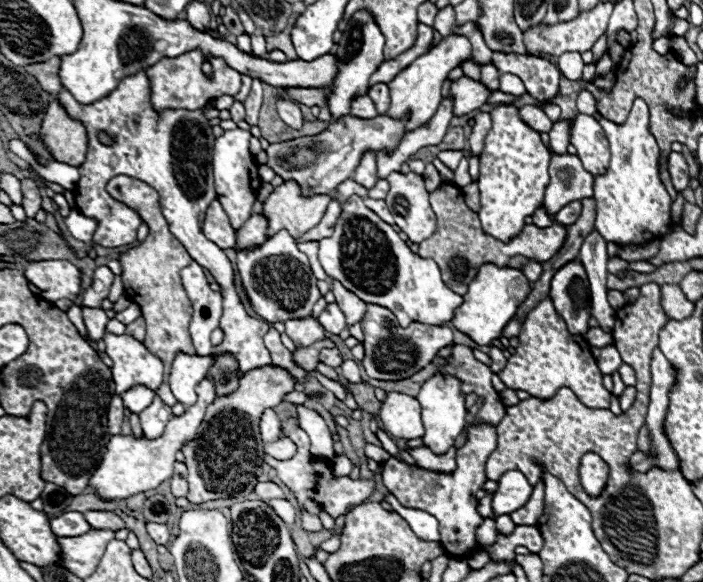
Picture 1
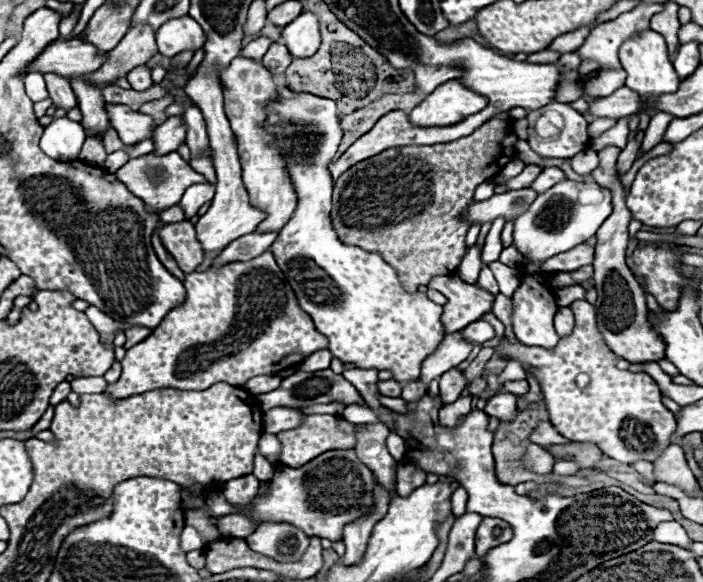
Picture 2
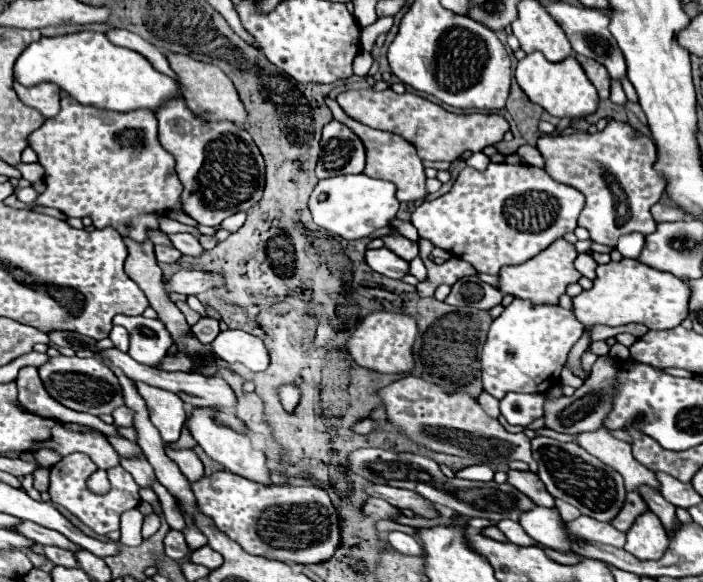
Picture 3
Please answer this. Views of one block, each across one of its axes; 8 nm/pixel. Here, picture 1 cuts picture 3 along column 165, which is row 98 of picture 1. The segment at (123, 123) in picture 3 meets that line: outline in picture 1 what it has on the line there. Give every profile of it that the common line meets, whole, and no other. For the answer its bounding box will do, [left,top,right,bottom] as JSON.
[144,50,242,112]

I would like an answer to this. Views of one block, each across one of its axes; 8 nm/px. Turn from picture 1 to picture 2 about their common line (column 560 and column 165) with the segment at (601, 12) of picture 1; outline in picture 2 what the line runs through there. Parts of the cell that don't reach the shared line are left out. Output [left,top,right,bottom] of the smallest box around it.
[156,16,206,56]

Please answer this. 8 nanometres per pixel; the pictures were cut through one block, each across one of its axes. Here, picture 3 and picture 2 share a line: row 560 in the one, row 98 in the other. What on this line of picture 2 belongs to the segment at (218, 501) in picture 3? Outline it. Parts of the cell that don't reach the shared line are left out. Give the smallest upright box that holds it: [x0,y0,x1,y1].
[268,90,446,384]

